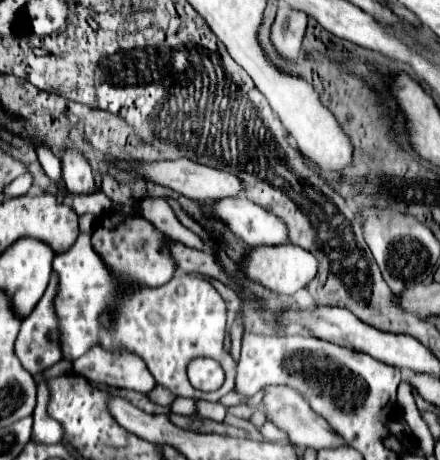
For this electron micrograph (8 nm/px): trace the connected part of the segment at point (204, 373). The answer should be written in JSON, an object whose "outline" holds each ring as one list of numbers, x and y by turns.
{"outline":[[198,357,188,365,188,379,200,391,216,391,218,387,222,387,225,374,214,359]]}

